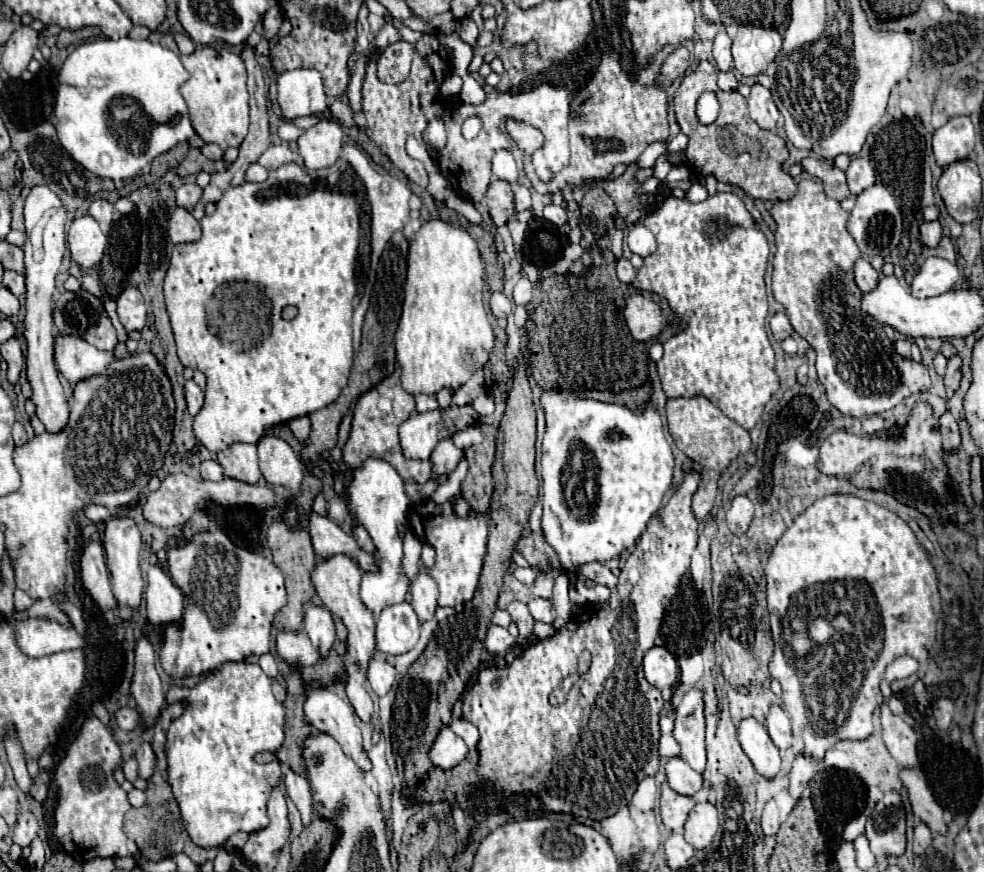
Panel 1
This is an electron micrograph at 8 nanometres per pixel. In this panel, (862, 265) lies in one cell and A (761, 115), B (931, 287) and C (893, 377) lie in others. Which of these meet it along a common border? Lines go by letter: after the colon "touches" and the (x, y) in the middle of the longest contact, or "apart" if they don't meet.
A: apart
B: apart
C: touches (852, 276)

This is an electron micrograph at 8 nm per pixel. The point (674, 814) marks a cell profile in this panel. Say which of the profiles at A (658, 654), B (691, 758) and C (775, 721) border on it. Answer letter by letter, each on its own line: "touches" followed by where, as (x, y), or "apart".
A: apart
B: apart
C: apart

